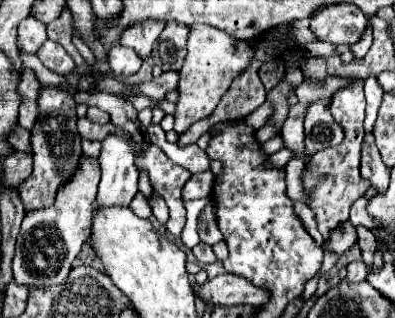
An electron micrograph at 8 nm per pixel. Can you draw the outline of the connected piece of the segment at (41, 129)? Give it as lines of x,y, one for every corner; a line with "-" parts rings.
46,87
40,91
38,117
36,117
34,127
30,129
34,169
32,169
32,175
26,181
22,181
18,187
26,211
50,207
54,203
54,195
56,195
58,187
62,183
66,183
66,179
74,171
74,165
78,165
82,147
80,147
80,135
76,131
76,119
78,119
76,103
68,93
64,93
56,87

